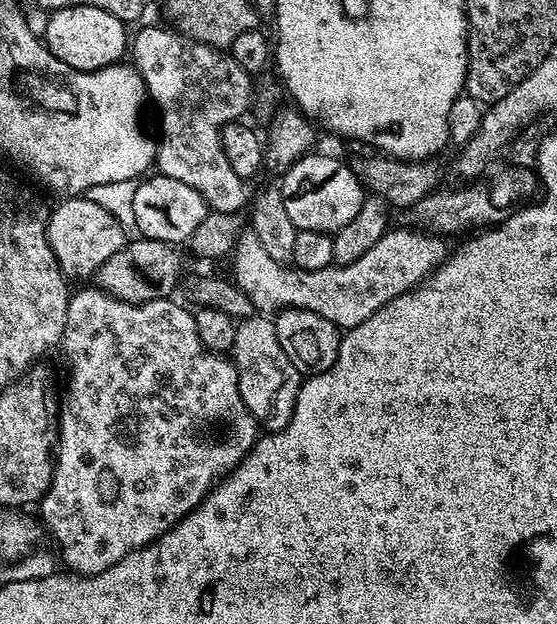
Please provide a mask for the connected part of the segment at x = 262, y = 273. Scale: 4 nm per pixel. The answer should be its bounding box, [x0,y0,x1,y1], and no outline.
[230,228,450,328]

